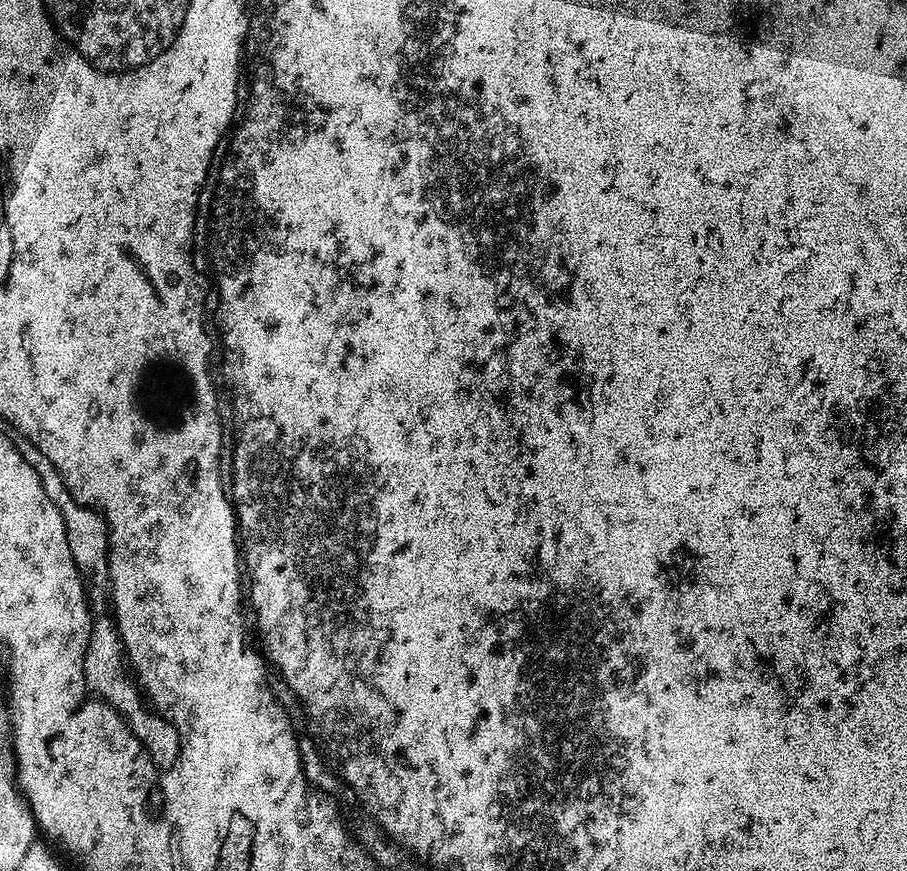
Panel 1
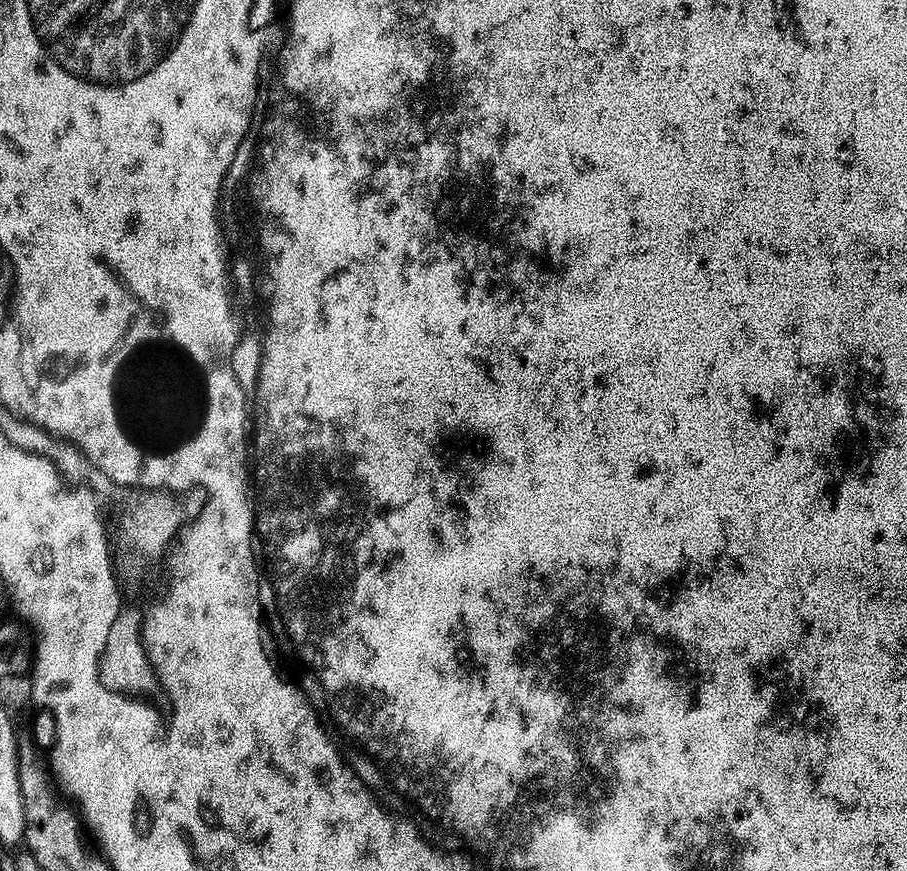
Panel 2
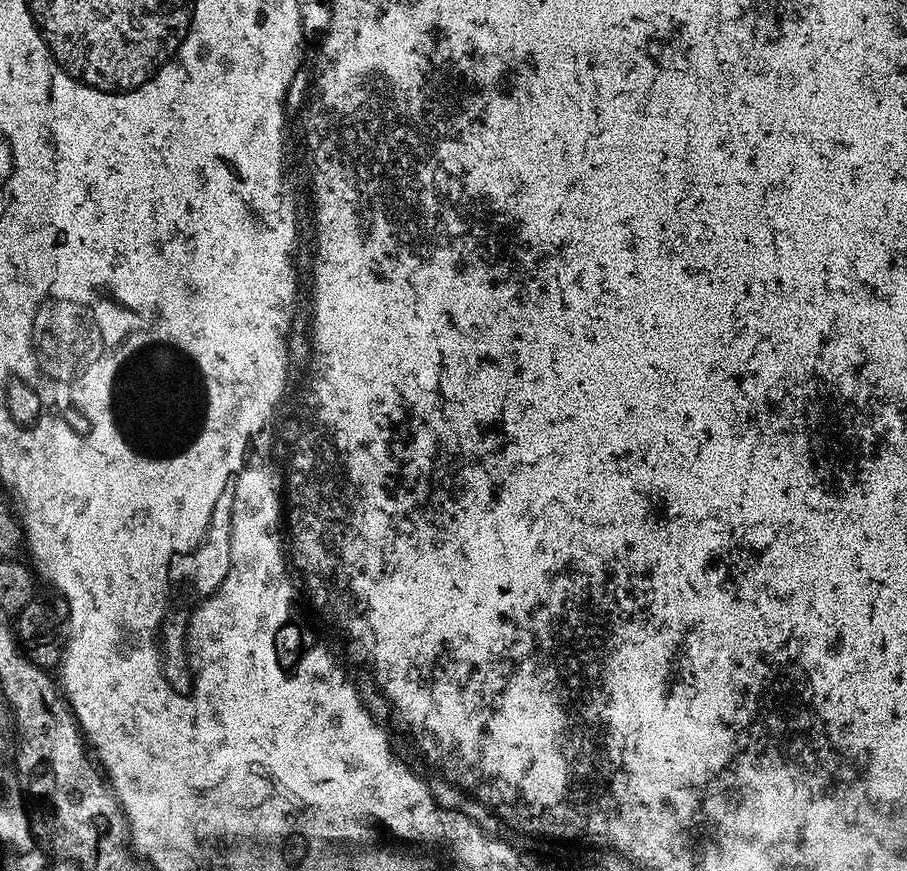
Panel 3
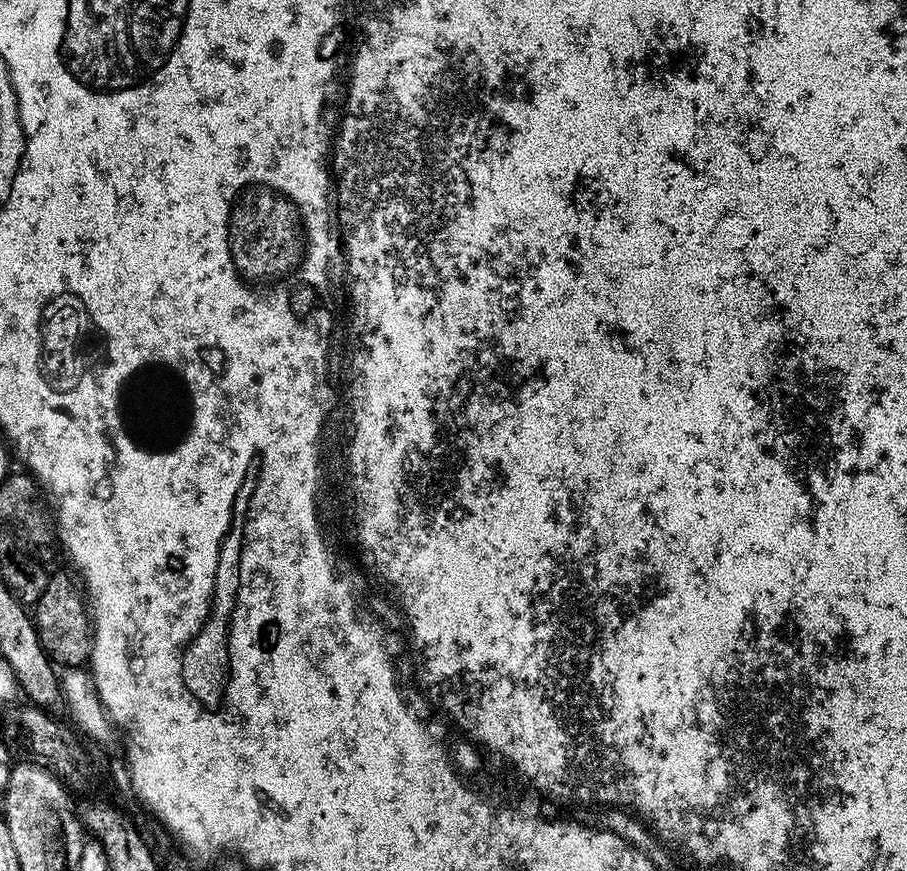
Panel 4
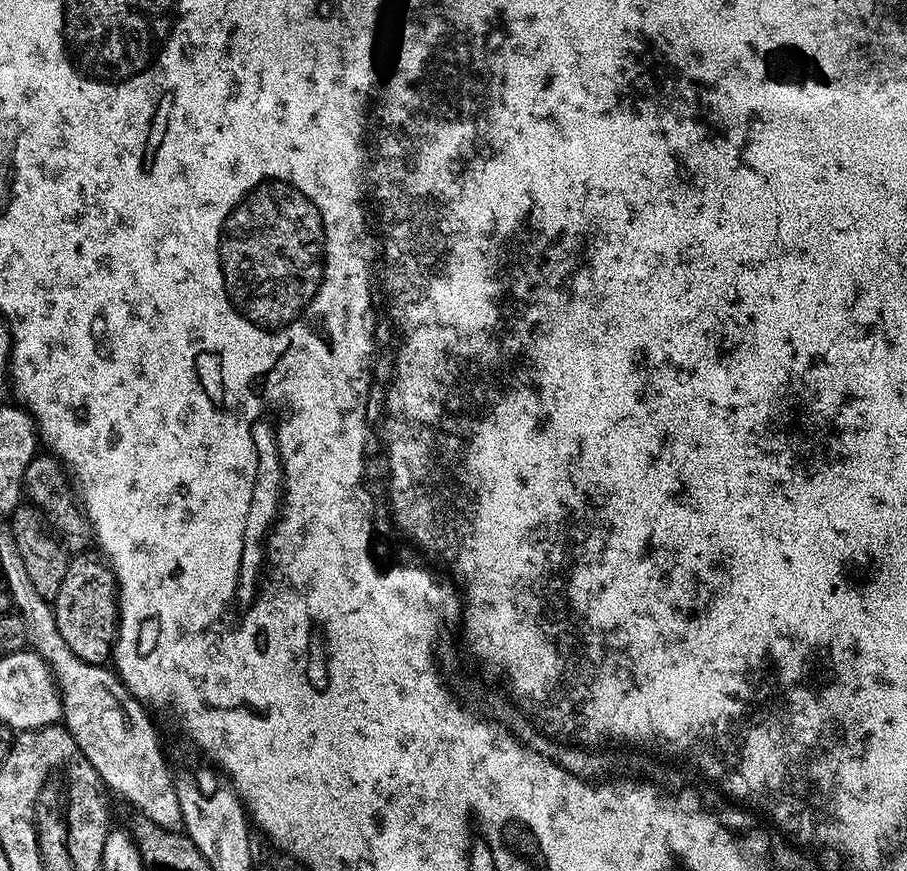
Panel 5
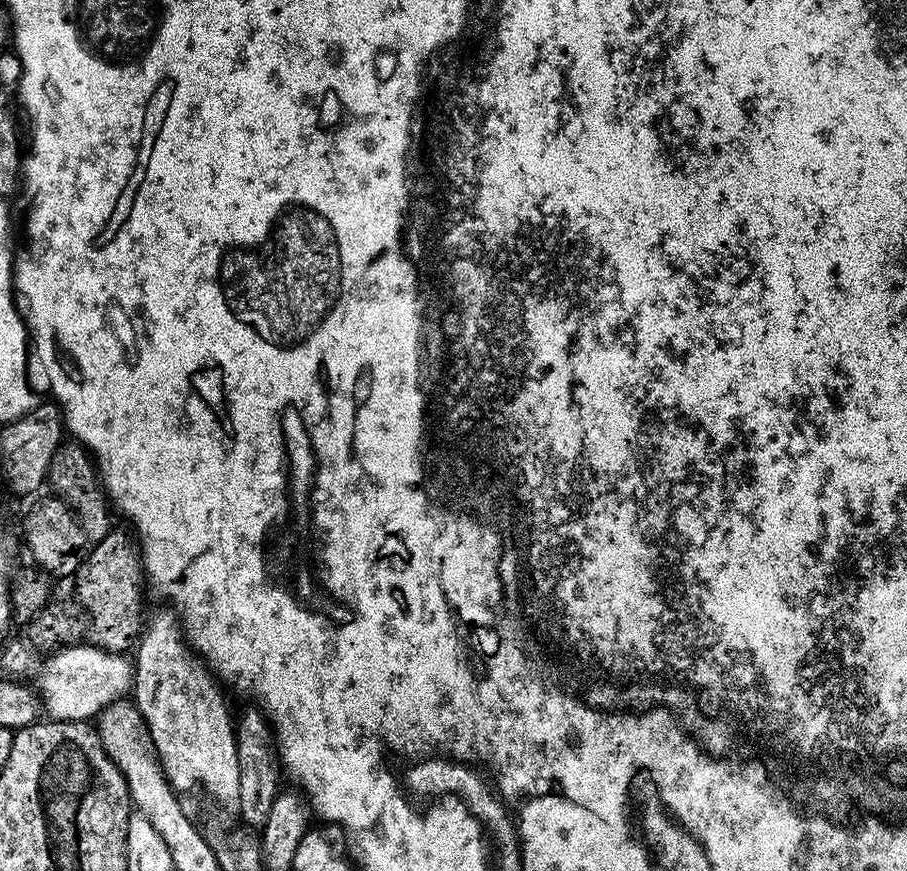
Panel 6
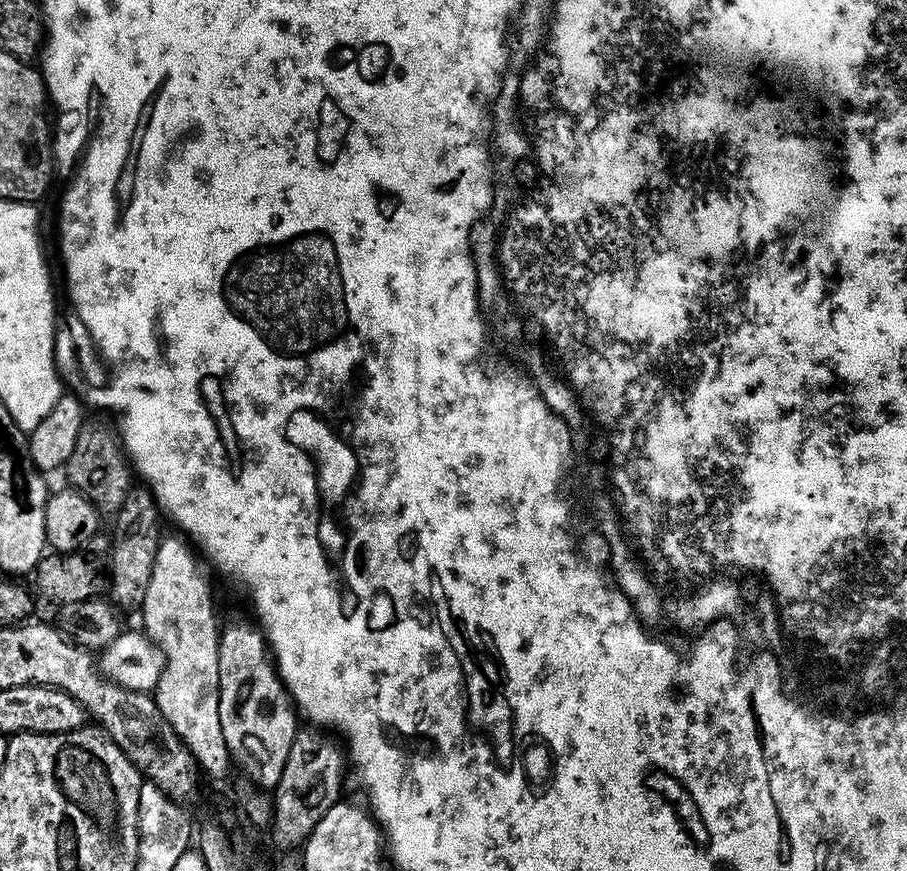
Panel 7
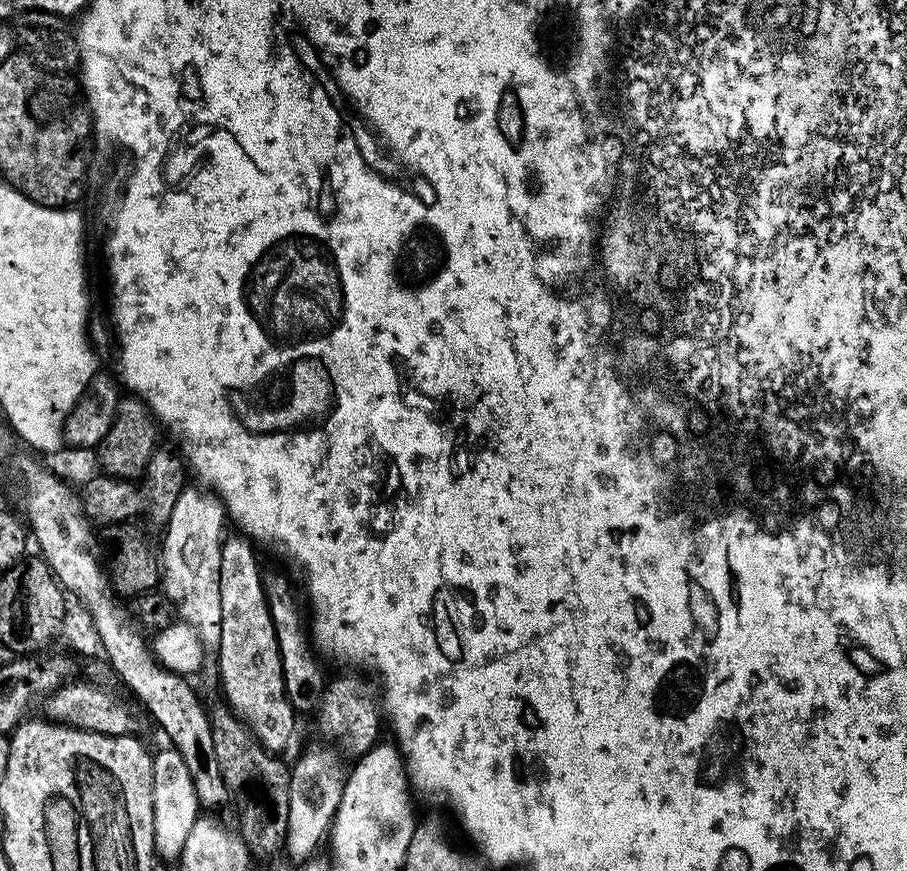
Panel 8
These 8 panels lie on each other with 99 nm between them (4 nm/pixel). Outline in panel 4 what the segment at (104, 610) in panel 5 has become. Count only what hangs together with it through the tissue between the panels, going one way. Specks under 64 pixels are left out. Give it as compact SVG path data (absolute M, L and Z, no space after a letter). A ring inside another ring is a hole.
M53 571L49 575L46 590L34 606L34 619L40 645L49 657L65 668L79 668L89 663L92 654L92 621L85 593L77 577L68 572Z

